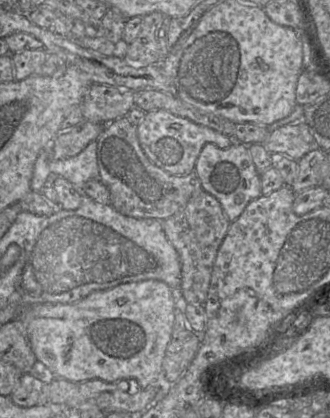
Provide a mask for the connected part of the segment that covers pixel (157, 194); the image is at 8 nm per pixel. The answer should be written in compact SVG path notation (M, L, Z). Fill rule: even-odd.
M125 117L106 124L95 142L100 180L110 192L113 208L125 216L164 221L180 212L203 191L195 172L172 175L154 165L140 146L137 126Z

